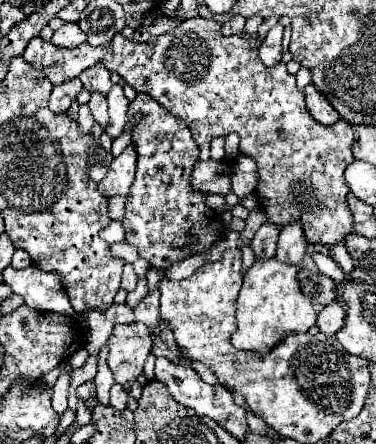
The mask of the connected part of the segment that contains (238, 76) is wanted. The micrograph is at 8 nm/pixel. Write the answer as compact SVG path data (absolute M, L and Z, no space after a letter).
M198 16L184 20L174 32L150 38L148 42L134 42L122 34L116 34L110 48L94 48L88 42L76 48L58 48L52 42L44 42L40 36L36 36L28 42L22 58L36 70L44 72L52 84L80 76L96 62L106 62L106 68L118 72L136 92L146 92L170 114L186 122L198 146L210 142L214 136L236 132L240 136L240 152L258 164L256 194L260 206L268 214L268 220L280 228L298 220L304 226L308 242L332 246L352 232L352 214L346 204L346 194L350 190L342 174L346 166L354 162L354 130L342 120L338 120L334 126L322 126L316 122L304 106L304 94L296 88L294 76L286 72L286 64L280 62L272 68L266 68L258 58L258 50L254 50L256 44L258 36L222 36L218 22Z

